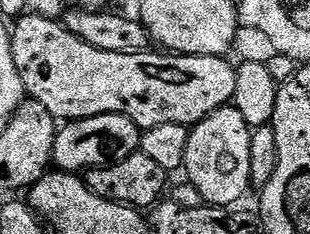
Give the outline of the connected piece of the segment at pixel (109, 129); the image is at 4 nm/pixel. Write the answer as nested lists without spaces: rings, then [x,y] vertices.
[[[97,115],[87,119],[75,119],[67,122],[54,138],[53,166],[57,170],[69,171],[71,173],[82,173],[87,169],[111,167],[128,157],[139,154],[142,146],[142,133],[143,128],[137,127],[126,115]]]

